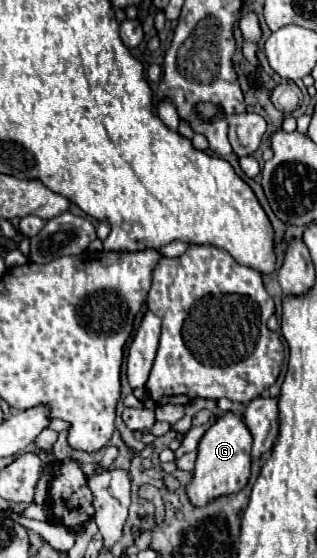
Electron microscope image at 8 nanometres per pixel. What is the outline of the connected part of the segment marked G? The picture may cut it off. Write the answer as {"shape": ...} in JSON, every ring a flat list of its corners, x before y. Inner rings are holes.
{"shape":[[223,413,215,425,203,435,199,443,199,455,195,461,193,479,187,485,187,497,191,505,203,507,223,495,239,493,251,475,251,433,247,431,241,417,235,413]]}

